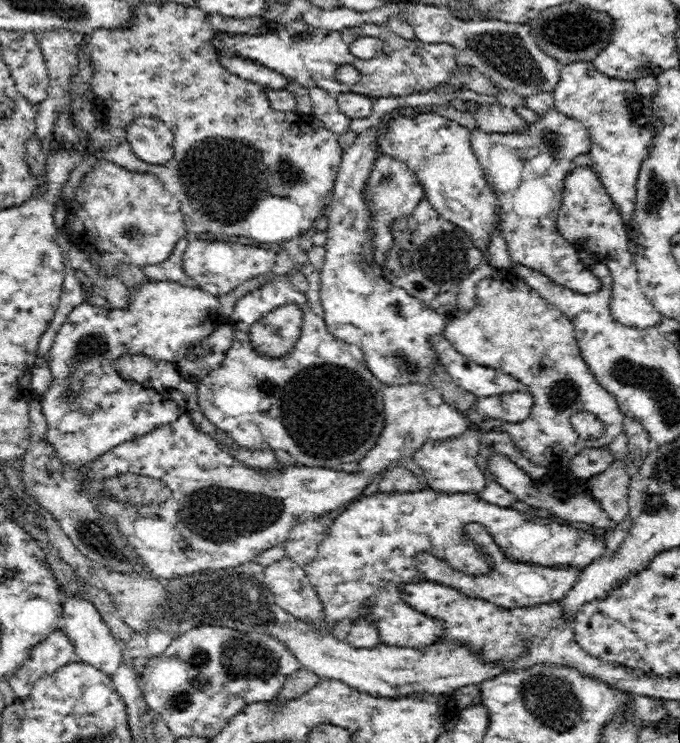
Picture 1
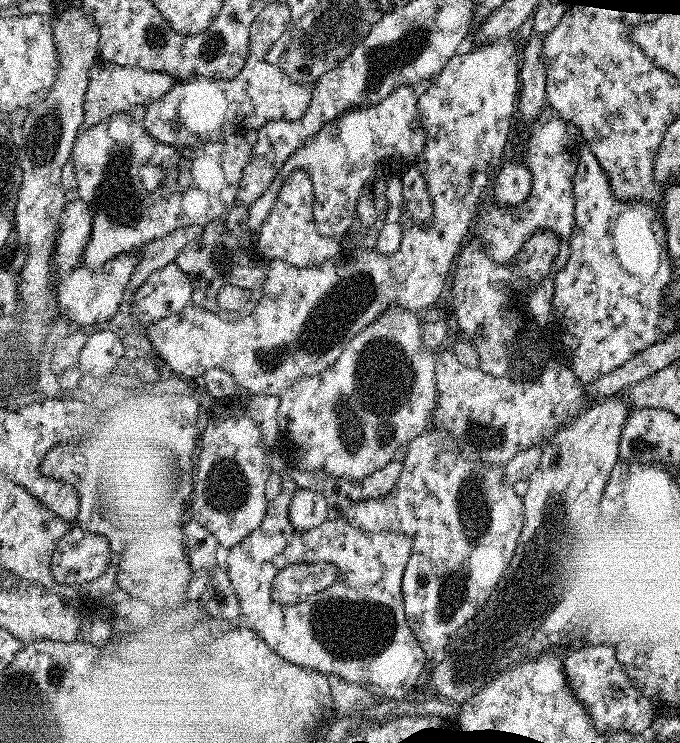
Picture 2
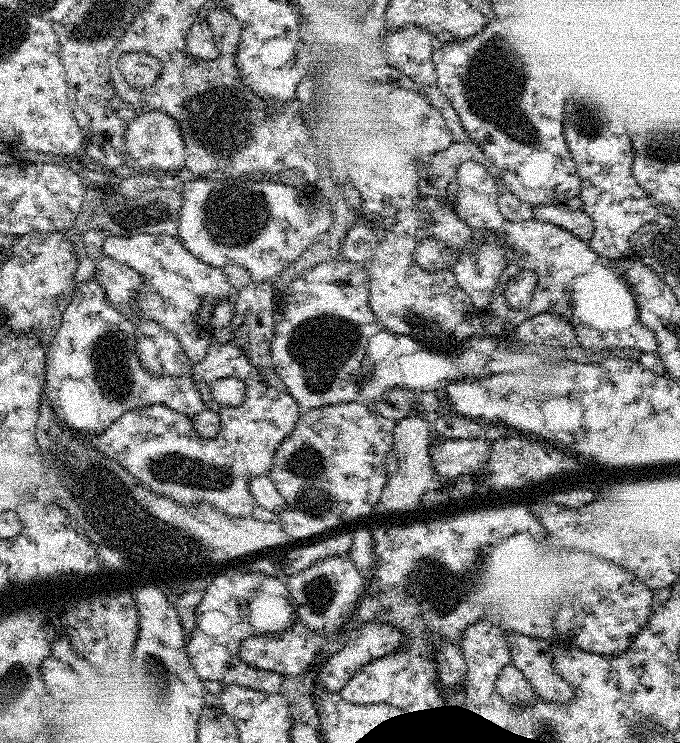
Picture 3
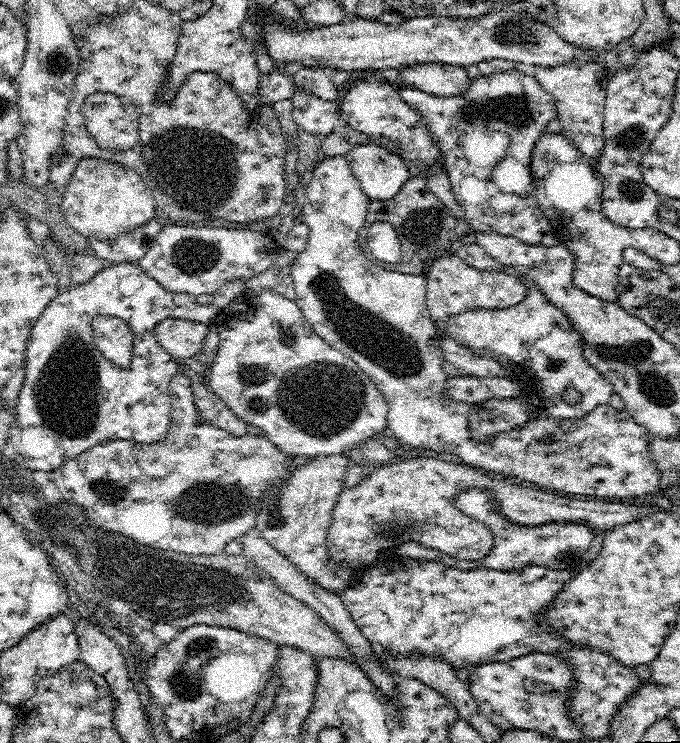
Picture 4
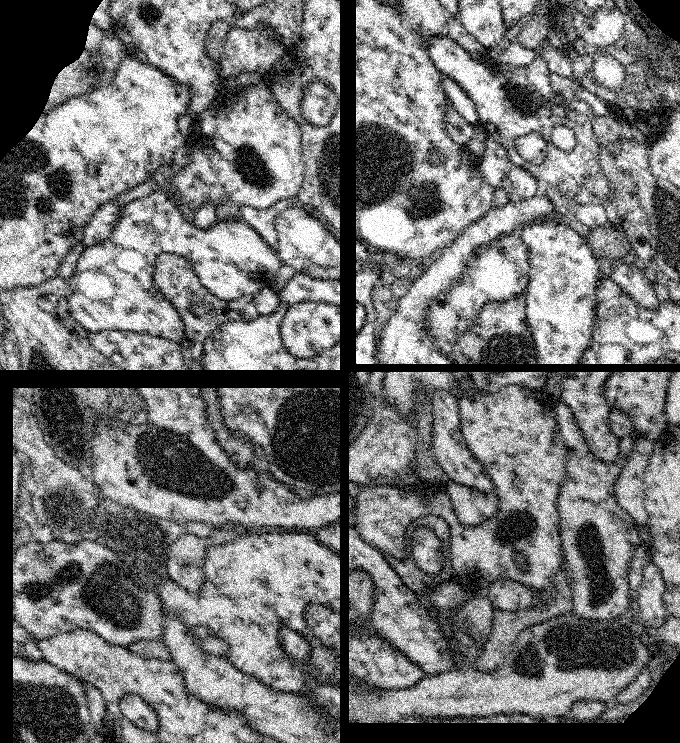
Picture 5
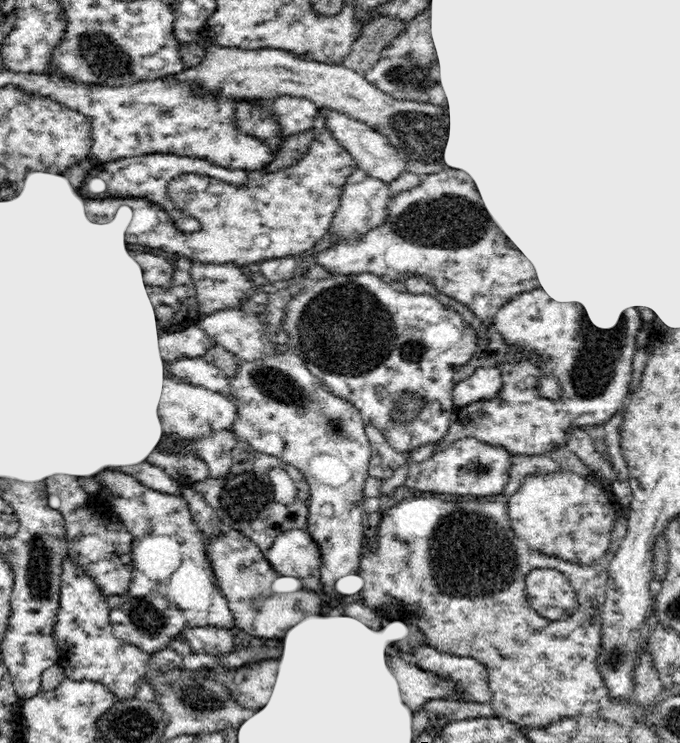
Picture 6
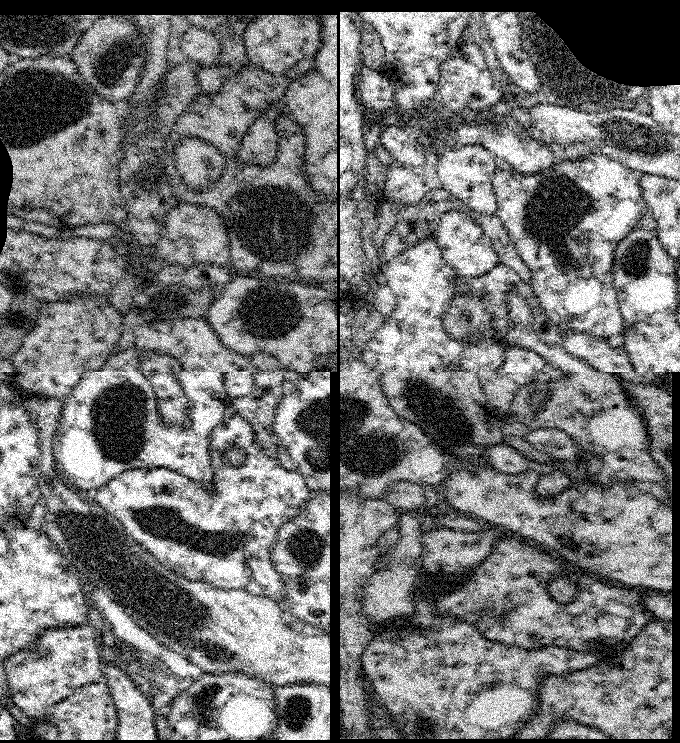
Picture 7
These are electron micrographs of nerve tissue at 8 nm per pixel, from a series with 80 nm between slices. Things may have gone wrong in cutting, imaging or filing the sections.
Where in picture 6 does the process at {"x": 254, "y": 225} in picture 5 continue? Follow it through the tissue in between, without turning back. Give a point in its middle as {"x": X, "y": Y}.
{"x": 521, "y": 465}

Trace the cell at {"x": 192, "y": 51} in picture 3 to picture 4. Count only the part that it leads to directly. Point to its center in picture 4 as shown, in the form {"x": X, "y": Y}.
{"x": 214, "y": 43}

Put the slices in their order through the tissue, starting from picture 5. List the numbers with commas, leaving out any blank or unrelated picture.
5, 1, 6, 4, 2, 7, 3

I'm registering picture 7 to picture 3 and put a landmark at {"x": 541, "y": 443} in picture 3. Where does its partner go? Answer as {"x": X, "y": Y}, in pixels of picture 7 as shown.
{"x": 538, "y": 546}

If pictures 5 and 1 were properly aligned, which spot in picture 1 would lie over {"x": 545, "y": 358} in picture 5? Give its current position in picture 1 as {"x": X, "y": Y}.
{"x": 476, "y": 237}

